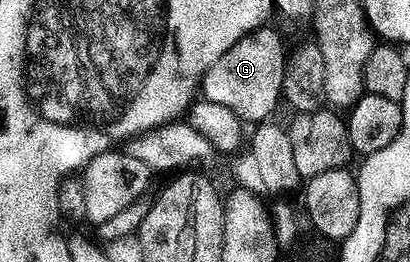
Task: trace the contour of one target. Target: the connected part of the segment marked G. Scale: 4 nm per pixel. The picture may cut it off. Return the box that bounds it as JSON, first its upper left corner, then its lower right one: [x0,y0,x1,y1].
[200,27,288,123]

